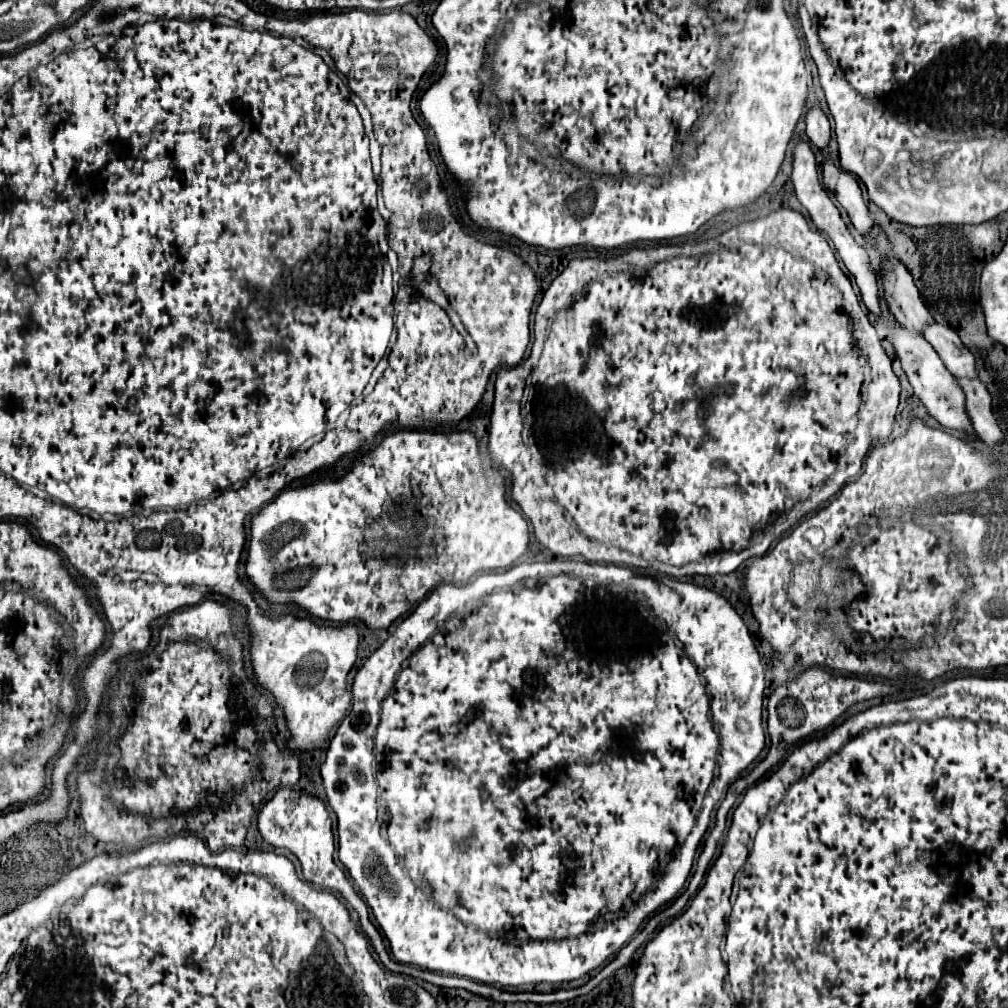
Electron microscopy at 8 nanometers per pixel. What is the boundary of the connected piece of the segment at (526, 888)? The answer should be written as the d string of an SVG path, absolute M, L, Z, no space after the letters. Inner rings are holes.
M507 486L507 489L505 489L505 500L506 500L506 493L507 493L507 504L509 504L509 506L511 506L511 508L513 508L513 510L517 510L517 512L519 512L519 514L521 514L521 516L523 516L523 518L525 518L525 522L527 522L527 526L529 526L529 544L527 544L527 552L525 552L525 554L523 554L523 556L519 556L519 558L517 558L517 560L515 560L515 562L513 562L513 564L511 564L511 566L509 566L509 568L505 568L505 570L489 570L489 572L477 572L477 574L473 574L473 576L471 576L471 578L469 578L469 580L465 580L465 582L457 582L457 584L453 584L453 582L441 582L441 584L439 584L439 586L437 586L437 588L435 588L435 590L433 590L433 592L431 592L431 594L429 594L429 596L427 596L427 598L425 598L425 600L423 600L423 602L421 602L421 604L419 604L419 606L417 606L417 608L415 608L415 610L413 610L413 612L411 612L411 614L409 614L409 616L407 616L407 618L405 618L405 620L403 620L403 622L401 622L401 624L397 624L397 626L395 626L395 630L393 630L393 632L391 632L391 634L389 634L389 638L387 638L387 640L385 640L385 642L383 642L383 644L381 644L381 646L379 646L379 648L377 648L377 650L375 650L375 652L373 652L373 654L371 654L371 656L369 656L369 658L367 658L367 662L365 662L365 664L363 664L363 666L361 666L361 668L359 668L359 672L357 672L357 676L355 676L355 680L353 680L353 690L351 690L351 692L353 692L353 708L351 708L351 712L349 712L349 714L347 714L347 716L345 716L345 718L343 718L343 722L341 722L341 724L339 724L339 728L337 728L337 732L335 732L335 736L333 736L333 740L331 740L331 744L329 744L329 748L327 748L327 758L325 758L325 762L323 762L323 764L321 764L321 778L323 778L323 788L325 788L325 794L327 794L327 802L329 802L329 806L331 806L331 808L333 808L333 810L335 810L335 814L337 814L337 834L339 834L339 860L341 860L341 862L343 862L343 866L345 866L345 868L347 868L347 872L349 872L349 874L351 874L351 878L353 878L353 882L355 882L355 884L357 884L357 886L359 886L359 892L361 892L361 896L363 896L363 900L365 900L365 902L367 902L367 904L369 904L369 908L371 908L371 910L373 910L373 916L375 916L375 920L377 920L377 922L379 922L379 926L381 926L381 930L383 930L383 934L385 934L385 938L387 938L387 940L389 940L389 946L391 946L391 954L393 954L393 958L395 958L395 960L397 960L397 962L403 962L403 964L415 964L415 966L419 966L419 968L423 968L423 970L431 970L431 972L441 972L441 974L451 974L451 976L465 976L465 978L471 978L471 980L477 980L477 982L483 982L483 984L497 984L497 986L507 986L507 988L517 988L517 986L523 986L523 984L539 984L539 982L551 982L551 984L559 984L559 982L569 982L569 980L577 980L577 978L581 978L581 976L585 976L585 974L587 974L587 972L591 972L591 970L595 970L595 968L599 968L599 966L601 966L601 964L605 964L605 962L607 962L607 960L609 960L609 958L613 958L613 956L615 956L615 954L617 954L617 952L619 952L619 950L621 950L621 948L623 948L623 946L625 946L625 944L627 944L627 942L629 942L629 940L631 940L631 938L633 938L633 936L635 936L635 932L637 932L637 930L639 930L639 926L641 926L641 924L643 924L643 920L647 920L647 918L649 918L649 916L651 916L651 914L653 914L653 912L657 912L657 910L661 910L661 908L665 908L665 904L669 904L669 902L671 902L671 900L673 900L673 898L675 898L675 896L677 896L677 892L679 892L679 890L681 890L681 888L683 888L683 884L685 884L685 880L687 880L687 878L689 878L689 872L691 872L691 866L693 866L693 860L695 860L695 854L697 854L697 848L699 848L699 844L701 844L701 840L703 840L703 836L705 836L705 832L707 832L707 828L709 828L709 816L711 816L711 810L713 810L713 808L715 808L715 804L717 804L717 802L719 802L719 800L721 800L721 798L723 798L723 796L725 796L725 792L727 792L727 788L729 788L729 786L731 786L731 784L733 784L733 782L735 782L735 780L737 780L737 778L739 778L739 776L741 776L741 774L743 774L743 772L745 772L745 770L747 770L747 768L749 768L749 766L751 766L751 764L753 764L753 760L755 760L755 758L757 758L757 756L759 756L759 754L761 754L761 750L763 750L763 748L765 748L765 731L764 731L764 728L763 728L763 726L762 726L762 715L761 715L761 713L762 713L762 706L763 706L763 698L764 698L764 690L765 690L765 687L766 687L766 686L765 686L765 667L764 667L764 665L763 665L763 664L761 664L761 658L759 658L759 652L757 652L757 648L755 648L755 644L753 644L753 640L751 640L751 636L749 636L749 630L747 630L747 626L745 626L745 622L743 622L743 620L741 620L741 616L739 616L739 614L737 614L737 612L735 612L735 608L733 608L733 606L731 606L731 604L729 604L729 602L727 602L727 600L725 600L725 598L723 598L723 596L719 596L719 594L717 594L717 592L711 592L711 590L707 590L707 588L703 588L703 586L697 586L697 584L691 584L691 582L679 582L679 580L675 580L675 578L667 578L667 576L663 576L663 578L649 578L649 576L637 576L637 574L633 574L633 572L631 572L631 570L629 570L629 568L623 568L623 566L611 566L611 564L609 564L609 566L608 566L608 564L605 564L605 563L603 563L603 564L599 564L599 563L594 563L594 562L587 562L587 561L585 561L585 560L584 560L584 559L583 559L583 558L581 558L581 557L577 557L577 556L572 556L572 557L570 557L570 556L557 556L557 555L556 555L556 554L553 554L553 552L549 552L549 550L547 550L547 548L545 548L545 551L544 551L544 548L543 548L543 546L541 546L541 544L539 544L539 542L537 542L537 538L535 538L535 534L533 534L533 525L532 525L532 524L531 524L531 521L530 521L530 520L527 520L527 516L525 516L525 514L523 514L523 511L522 511L522 510L521 510L521 507L520 507L520 506L519 506L519 505L518 505L518 504L517 504L517 503L516 503L516 502L515 502L515 501L514 501L514 500L512 500L512 498L511 498L511 488L510 488L510 486ZM719 734L721 734L721 760L717 760L717 752L719 752Z

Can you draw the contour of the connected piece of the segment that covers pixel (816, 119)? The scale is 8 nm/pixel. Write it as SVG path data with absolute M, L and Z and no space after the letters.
M809 108L805 114L807 136L817 148L825 148L829 144L829 120L821 108Z

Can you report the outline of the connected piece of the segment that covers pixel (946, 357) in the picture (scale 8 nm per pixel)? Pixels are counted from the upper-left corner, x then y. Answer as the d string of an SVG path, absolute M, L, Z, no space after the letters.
M931 322L925 326L923 332L925 340L935 348L935 352L941 356L941 360L945 362L945 366L949 368L949 372L957 378L969 376L975 378L975 356L963 346L961 338L957 336L955 330L951 328L943 328L937 322Z

